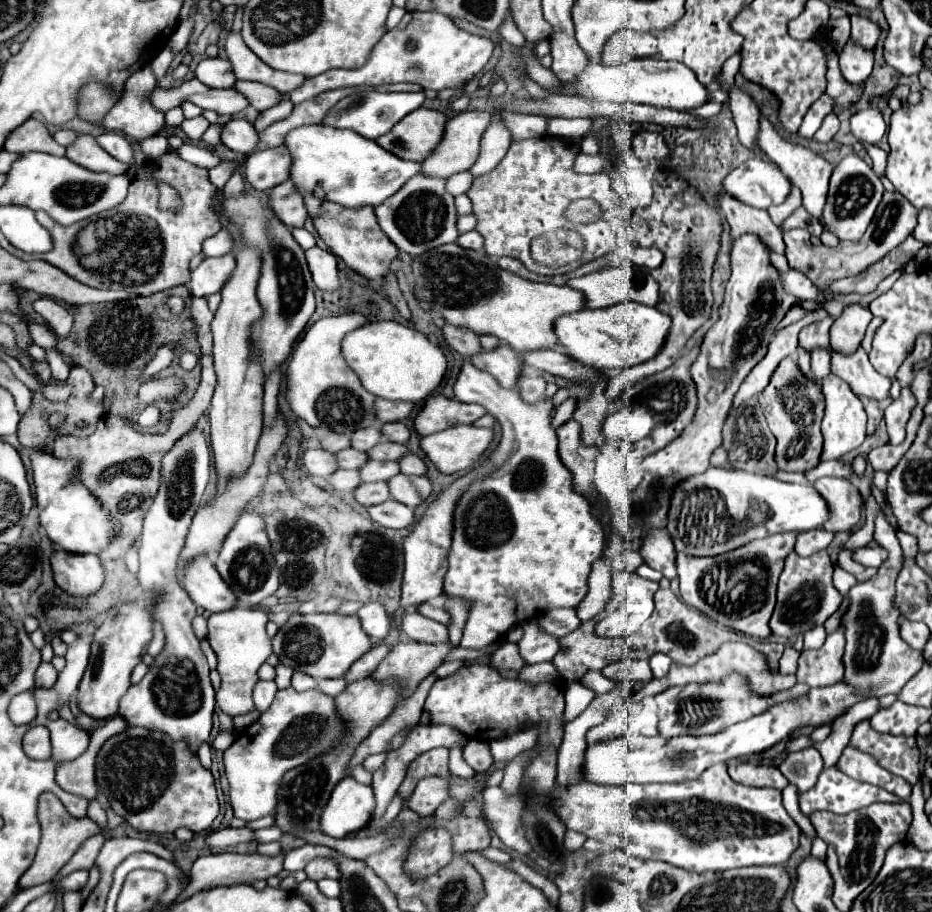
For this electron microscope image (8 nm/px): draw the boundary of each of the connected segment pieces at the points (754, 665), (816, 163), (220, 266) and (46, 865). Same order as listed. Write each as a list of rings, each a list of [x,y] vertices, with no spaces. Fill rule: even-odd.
[[[731,642],[731,644],[723,644],[719,648],[717,654],[703,658],[701,662],[697,662],[691,668],[685,666],[677,666],[673,664],[669,674],[657,682],[667,682],[667,686],[675,686],[675,684],[701,684],[701,682],[719,682],[721,678],[725,678],[727,674],[737,672],[741,676],[747,678],[749,690],[753,690],[753,694],[761,694],[761,696],[769,696],[769,694],[777,694],[781,690],[789,690],[795,686],[795,676],[783,676],[783,674],[775,674],[769,670],[765,656],[761,652],[757,652],[755,648],[751,648],[749,644],[743,642]]]
[[[765,116],[759,118],[759,134],[757,134],[755,144],[759,146],[761,152],[765,152],[769,156],[771,162],[775,162],[777,166],[781,166],[781,172],[801,190],[801,194],[803,194],[803,206],[809,210],[809,214],[813,214],[819,220],[821,212],[823,212],[823,206],[825,206],[825,198],[827,198],[827,188],[829,188],[829,178],[831,178],[833,166],[825,158],[821,158],[819,154],[811,152],[809,148],[803,148],[797,142],[785,140],[773,128],[773,124]]]
[[[225,254],[219,258],[205,258],[199,268],[191,272],[189,288],[193,296],[209,296],[219,292],[235,270],[235,256]]]
[[[46,792],[39,798],[39,824],[41,824],[41,844],[37,850],[37,856],[33,860],[33,864],[23,872],[23,876],[19,878],[19,888],[31,888],[35,884],[43,884],[43,882],[51,882],[57,872],[71,860],[71,856],[77,852],[77,848],[93,834],[99,834],[99,826],[91,820],[91,818],[83,818],[77,820],[67,812],[61,801],[50,792]]]

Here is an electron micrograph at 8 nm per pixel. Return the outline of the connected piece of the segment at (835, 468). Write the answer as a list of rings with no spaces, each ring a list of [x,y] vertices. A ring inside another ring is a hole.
[[[831,460],[831,462],[821,462],[819,466],[815,466],[813,470],[809,470],[805,474],[807,482],[809,484],[815,484],[817,478],[823,478],[823,476],[835,476],[835,478],[851,478],[853,474],[853,468],[851,464],[843,462],[843,460]]]

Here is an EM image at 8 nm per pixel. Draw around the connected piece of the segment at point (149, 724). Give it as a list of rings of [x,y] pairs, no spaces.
[[[193,430],[191,434],[183,436],[163,456],[163,464],[161,464],[163,482],[161,482],[161,488],[159,488],[159,494],[157,494],[153,506],[149,508],[149,512],[145,516],[143,534],[141,534],[141,542],[139,542],[141,568],[139,568],[137,578],[139,578],[141,588],[159,592],[159,600],[161,602],[155,604],[153,616],[155,616],[155,620],[159,620],[163,624],[167,642],[165,642],[163,652],[155,658],[153,666],[149,666],[149,672],[145,674],[145,678],[139,684],[135,684],[135,686],[131,686],[127,690],[127,694],[123,696],[123,700],[119,704],[119,716],[123,716],[129,726],[141,726],[141,728],[147,728],[147,730],[159,730],[159,732],[167,734],[169,738],[173,738],[175,742],[183,740],[183,742],[187,742],[187,748],[193,754],[197,754],[199,746],[209,740],[209,732],[213,728],[215,690],[213,690],[211,680],[209,680],[207,660],[205,660],[205,656],[203,656],[203,652],[199,648],[197,636],[191,630],[191,620],[195,618],[195,604],[189,598],[189,594],[179,586],[177,574],[175,574],[175,566],[177,566],[179,552],[181,552],[181,548],[185,544],[185,536],[187,536],[187,530],[191,526],[191,518],[195,516],[195,512],[199,508],[199,502],[201,502],[201,496],[203,496],[203,490],[205,490],[205,486],[209,482],[209,470],[211,470],[211,456],[209,456],[209,450],[207,450],[207,442],[205,442],[205,438],[203,438],[203,434],[199,430]]]

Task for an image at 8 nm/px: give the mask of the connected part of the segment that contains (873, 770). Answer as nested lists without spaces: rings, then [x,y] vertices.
[[[853,746],[845,748],[843,756],[837,762],[837,768],[841,768],[841,772],[845,772],[847,776],[851,776],[859,782],[879,786],[879,788],[883,788],[891,794],[901,796],[901,798],[911,796],[911,786],[909,786],[907,780],[903,780],[903,778],[891,774],[889,770],[881,768],[871,754],[865,754],[861,750],[853,750]]]

